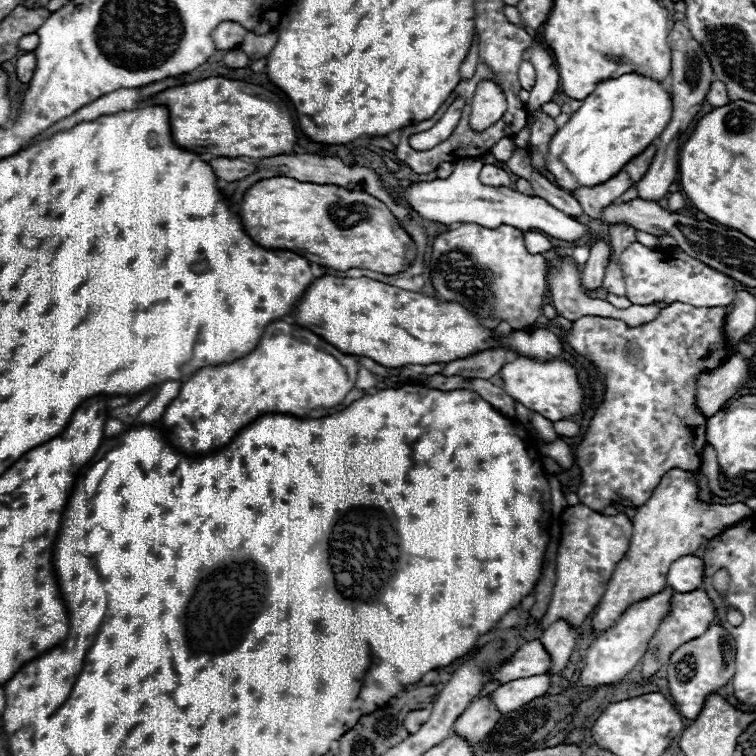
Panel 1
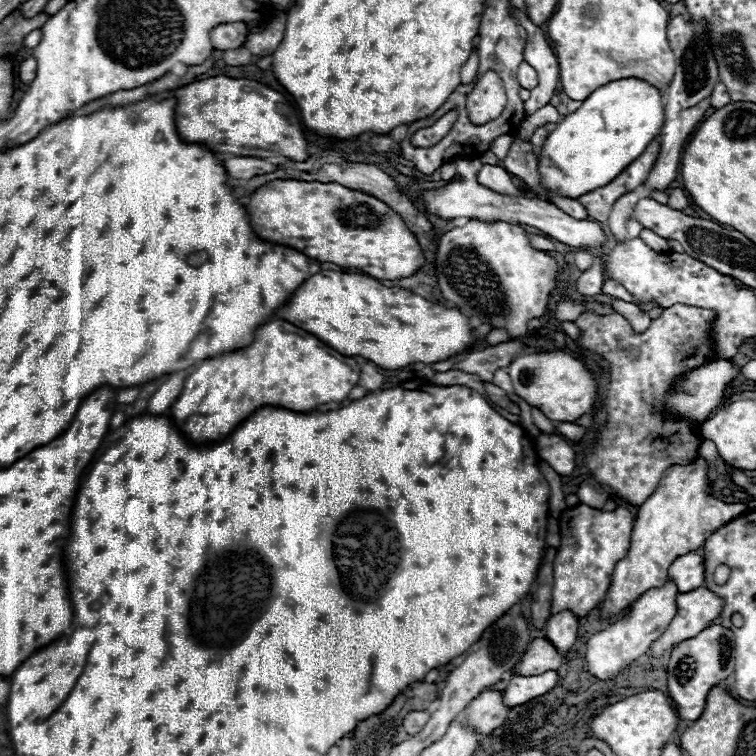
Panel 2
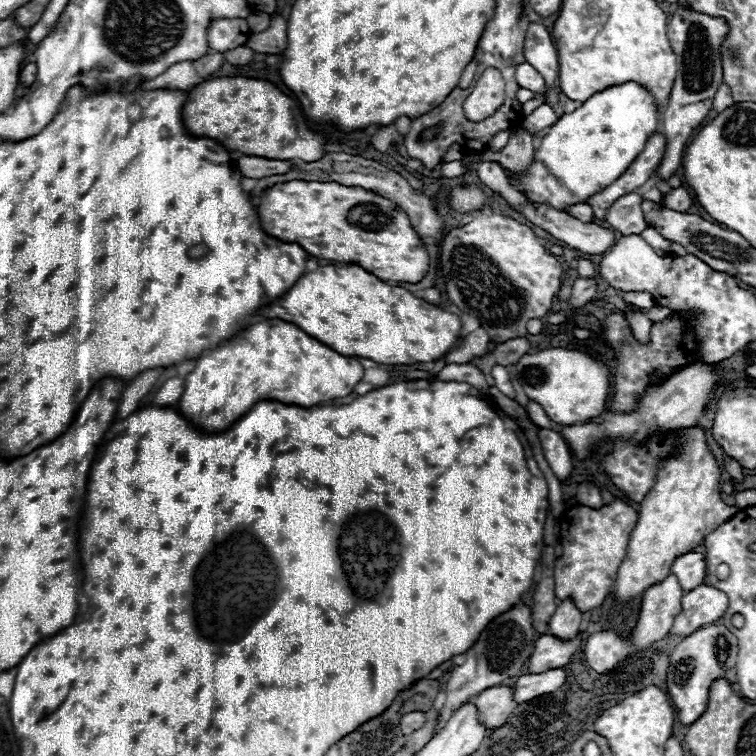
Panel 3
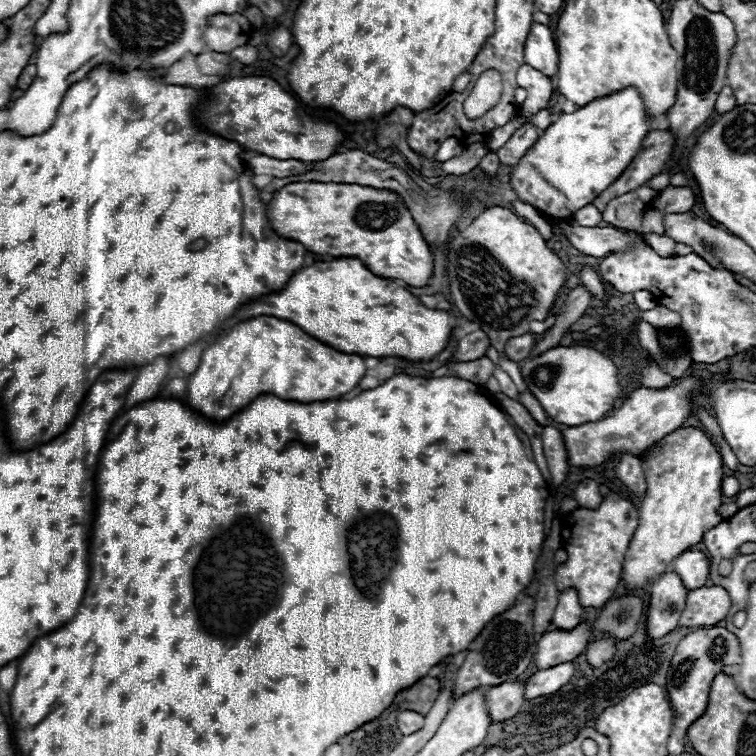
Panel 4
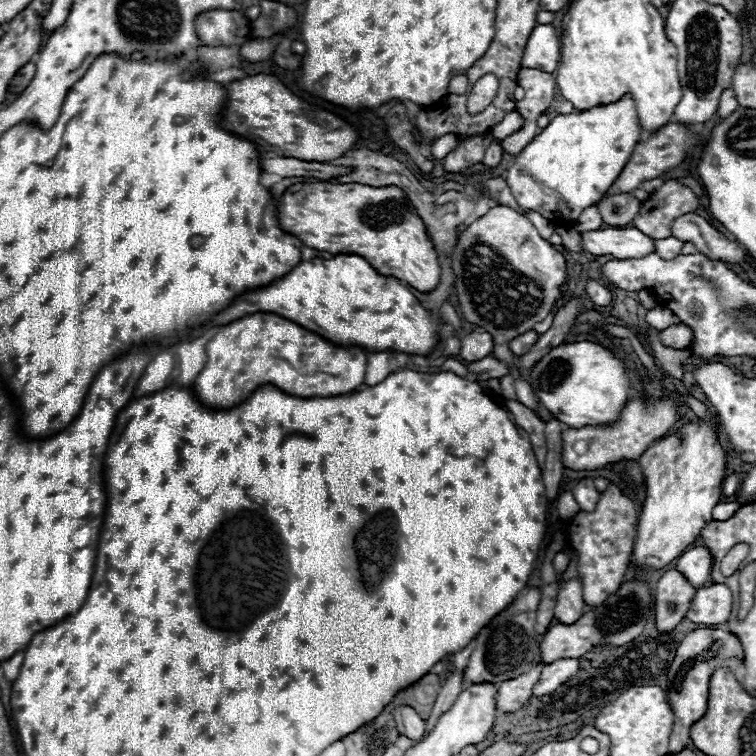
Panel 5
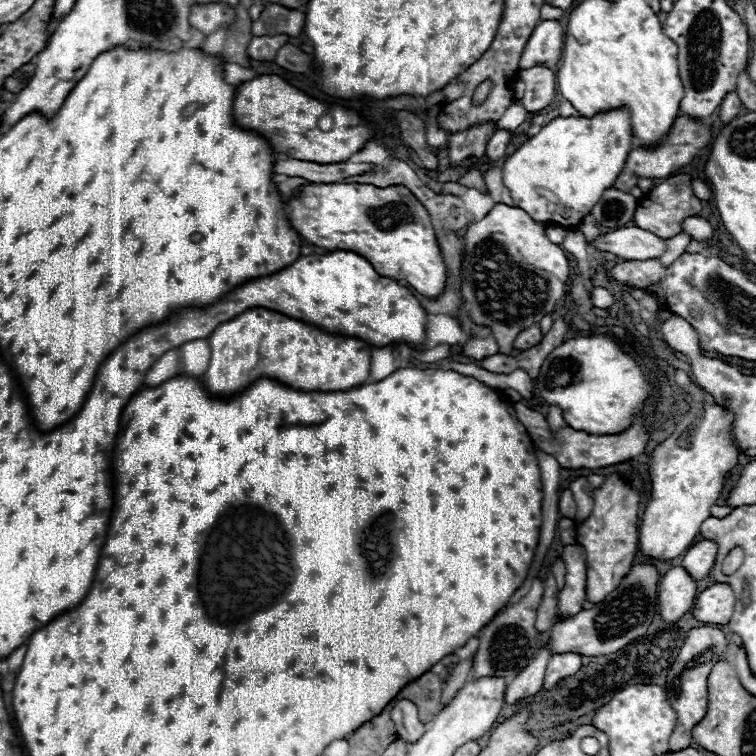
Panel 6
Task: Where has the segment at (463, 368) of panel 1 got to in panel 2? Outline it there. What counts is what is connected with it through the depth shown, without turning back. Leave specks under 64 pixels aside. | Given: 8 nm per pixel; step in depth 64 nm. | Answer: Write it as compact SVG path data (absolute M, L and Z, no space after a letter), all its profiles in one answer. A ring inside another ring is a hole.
M510 340L496 346L488 346L484 350L468 352L462 360L452 364L452 368L462 370L466 374L476 374L480 380L486 382L486 380L492 380L498 368L506 368L516 356L522 356L524 352L526 348L520 342Z

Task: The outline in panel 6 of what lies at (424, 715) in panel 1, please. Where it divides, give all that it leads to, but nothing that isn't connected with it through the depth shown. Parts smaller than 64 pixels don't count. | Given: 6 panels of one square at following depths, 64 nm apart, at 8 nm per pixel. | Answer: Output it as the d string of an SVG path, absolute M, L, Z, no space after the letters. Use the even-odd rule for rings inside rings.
M400 700L392 712L390 712L396 728L398 728L398 736L404 738L406 742L416 742L424 732L424 724L418 718L418 708L416 704L408 702L408 700Z

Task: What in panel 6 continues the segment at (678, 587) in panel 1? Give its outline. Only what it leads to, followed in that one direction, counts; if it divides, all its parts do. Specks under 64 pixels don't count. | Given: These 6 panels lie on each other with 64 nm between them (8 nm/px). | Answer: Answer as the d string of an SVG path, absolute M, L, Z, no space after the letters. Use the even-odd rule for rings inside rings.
M700 540L698 544L690 546L686 550L686 556L682 558L682 568L698 582L704 580L714 566L716 560L716 544L710 540Z

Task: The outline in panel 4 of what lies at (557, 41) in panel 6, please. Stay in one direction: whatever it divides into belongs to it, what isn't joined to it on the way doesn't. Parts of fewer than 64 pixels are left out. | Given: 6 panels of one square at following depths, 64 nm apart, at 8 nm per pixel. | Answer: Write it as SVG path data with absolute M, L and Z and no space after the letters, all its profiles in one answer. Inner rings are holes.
M532 24L526 44L524 44L524 62L540 70L546 76L556 76L558 72L558 48L554 34L544 24Z

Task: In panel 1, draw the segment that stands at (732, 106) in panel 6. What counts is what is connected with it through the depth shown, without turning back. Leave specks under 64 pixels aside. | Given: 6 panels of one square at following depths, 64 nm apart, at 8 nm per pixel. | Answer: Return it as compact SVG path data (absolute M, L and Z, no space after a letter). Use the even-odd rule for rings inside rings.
M714 80L710 84L710 90L706 94L706 100L712 104L712 106L724 106L730 102L728 98L728 92L726 92L726 84L720 82L720 80Z

